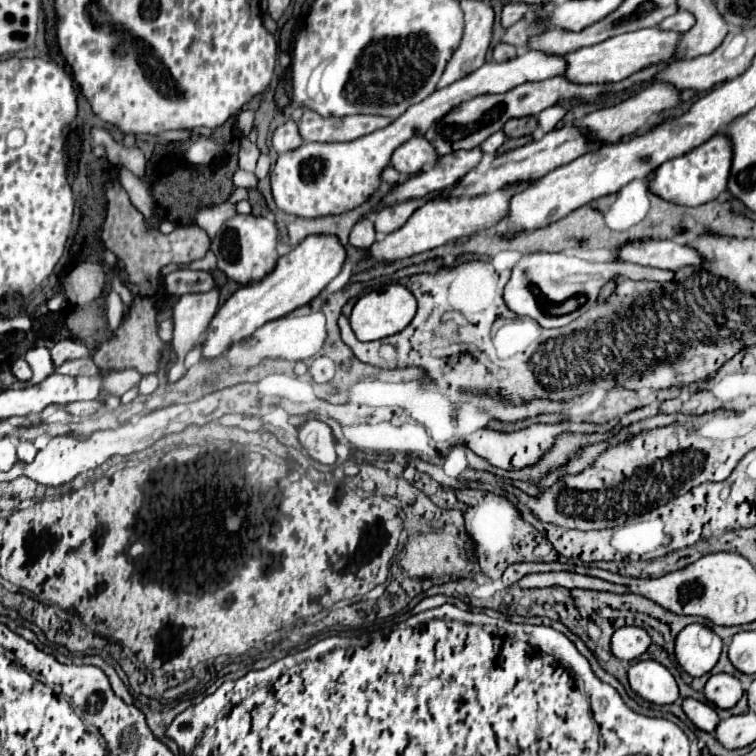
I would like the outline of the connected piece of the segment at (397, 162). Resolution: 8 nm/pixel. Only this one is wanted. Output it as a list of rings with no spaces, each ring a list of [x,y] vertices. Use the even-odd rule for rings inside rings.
[[[415,136],[411,140],[407,140],[405,144],[401,144],[391,158],[391,166],[397,168],[401,174],[417,174],[423,170],[423,166],[433,166],[439,162],[439,154],[437,150],[433,150],[433,144],[423,138],[423,136]]]

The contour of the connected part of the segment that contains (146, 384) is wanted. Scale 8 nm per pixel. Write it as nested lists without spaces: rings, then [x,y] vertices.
[[[145,374],[143,380],[139,382],[139,392],[141,392],[141,394],[151,394],[151,392],[157,390],[157,386],[159,386],[157,374]]]

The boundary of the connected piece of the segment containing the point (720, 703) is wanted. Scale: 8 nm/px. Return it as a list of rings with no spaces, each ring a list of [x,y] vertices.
[[[713,674],[707,680],[703,692],[707,692],[707,700],[717,708],[733,708],[743,696],[741,682],[731,674]]]

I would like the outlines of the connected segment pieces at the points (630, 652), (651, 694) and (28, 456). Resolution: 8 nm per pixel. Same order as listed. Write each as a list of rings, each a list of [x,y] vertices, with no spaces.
[[[623,626],[611,636],[611,652],[625,662],[639,658],[651,644],[649,634],[639,626]]]
[[[639,660],[629,668],[631,688],[653,704],[673,704],[679,698],[679,688],[673,674],[655,660]]]
[[[19,440],[19,444],[17,444],[17,458],[21,460],[21,462],[31,462],[33,458],[35,458],[35,446],[33,446],[33,442],[27,442],[27,440]]]

